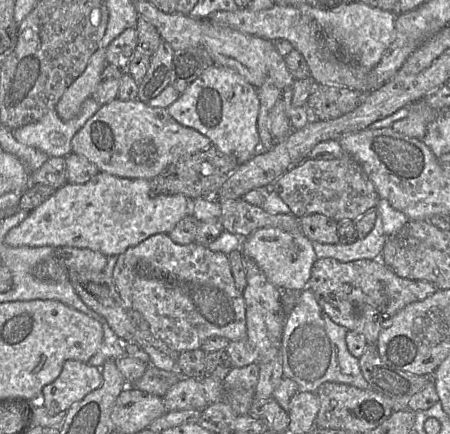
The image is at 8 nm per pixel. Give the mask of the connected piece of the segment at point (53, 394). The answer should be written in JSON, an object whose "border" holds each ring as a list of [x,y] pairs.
{"border":[[[67,360],[55,381],[43,387],[40,397],[33,400],[36,407],[45,407],[50,415],[67,410],[88,393],[101,386],[100,368],[76,360]]]}

